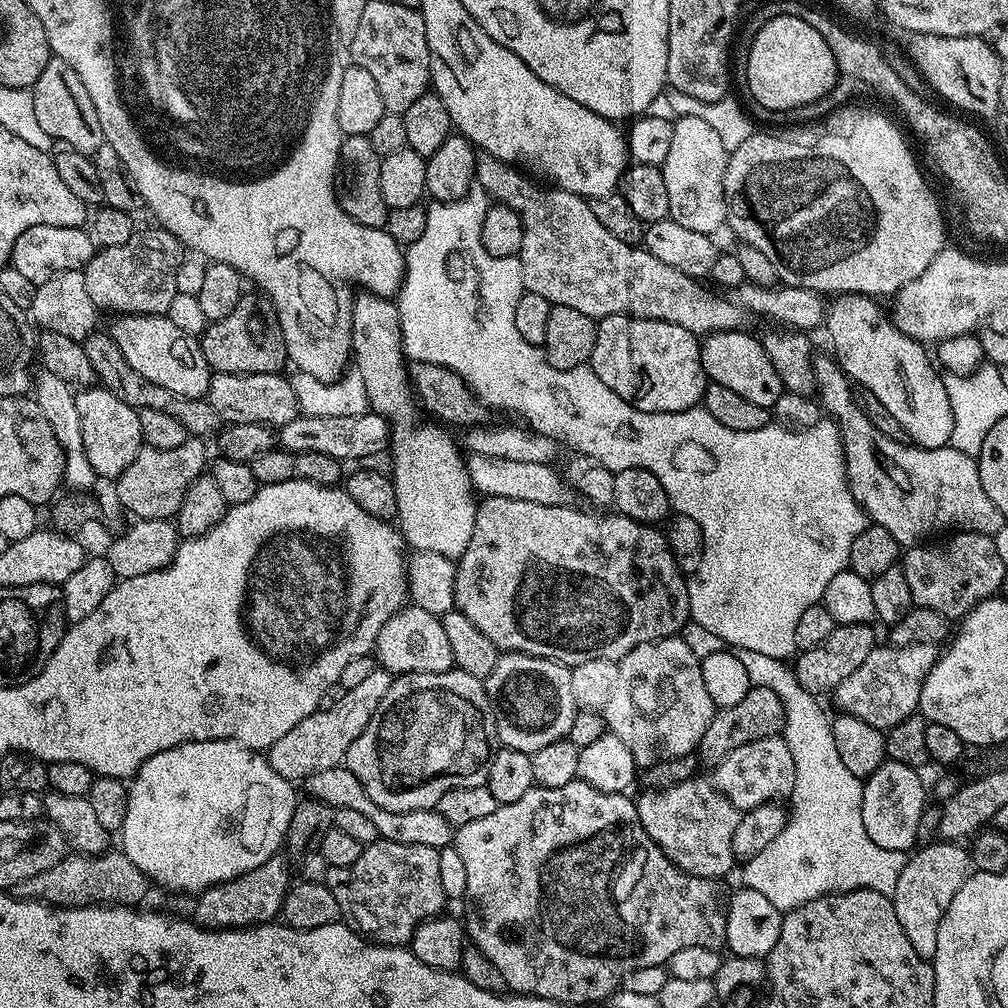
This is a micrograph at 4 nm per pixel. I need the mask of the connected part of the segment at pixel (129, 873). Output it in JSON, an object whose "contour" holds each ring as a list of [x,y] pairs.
{"contour":[[[109,850],[98,856],[68,854],[58,866],[34,874],[16,885],[17,897],[39,900],[58,908],[87,908],[89,906],[136,906],[148,892],[150,881],[122,850]]]}

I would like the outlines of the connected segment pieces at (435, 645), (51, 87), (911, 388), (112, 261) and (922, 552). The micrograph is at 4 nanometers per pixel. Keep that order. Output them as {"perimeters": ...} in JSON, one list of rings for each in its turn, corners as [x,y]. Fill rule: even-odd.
{"perimeters":[[[[405,606],[390,617],[376,639],[375,659],[379,667],[393,674],[425,672],[438,674],[453,671],[450,641],[446,638],[439,615],[427,613],[415,606]]],[[[53,58],[30,91],[34,98],[34,114],[38,117],[42,130],[46,130],[52,141],[89,154],[105,144],[102,125],[98,123],[98,114],[94,111],[94,102],[90,102],[90,94],[86,94],[82,78],[74,74],[69,64]]],[[[848,294],[826,312],[831,355],[845,375],[859,387],[868,388],[898,418],[910,434],[912,444],[924,448],[949,446],[954,430],[954,413],[950,406],[945,377],[936,373],[937,365],[923,343],[908,337],[879,308],[871,296]]],[[[153,226],[145,232],[133,231],[132,237],[122,246],[100,248],[96,255],[90,258],[82,271],[86,278],[86,290],[90,294],[90,302],[94,302],[97,310],[104,308],[111,314],[127,314],[129,316],[158,316],[170,310],[170,302],[176,297],[176,283],[178,282],[178,266],[185,259],[186,252],[180,239],[170,234],[165,228]]],[[[961,530],[949,536],[952,537],[941,544],[923,542],[909,547],[903,553],[902,567],[906,583],[910,585],[913,605],[934,610],[948,617],[949,621],[956,622],[972,612],[974,606],[983,600],[991,600],[1001,591],[1006,566],[993,537]]]]}

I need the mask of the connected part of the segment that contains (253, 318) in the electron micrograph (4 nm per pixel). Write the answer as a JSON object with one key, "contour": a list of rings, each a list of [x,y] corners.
{"contour":[[[256,290],[245,294],[226,318],[211,321],[199,341],[213,373],[266,374],[280,372],[283,364],[289,363],[288,344],[284,341],[276,307],[267,296]]]}

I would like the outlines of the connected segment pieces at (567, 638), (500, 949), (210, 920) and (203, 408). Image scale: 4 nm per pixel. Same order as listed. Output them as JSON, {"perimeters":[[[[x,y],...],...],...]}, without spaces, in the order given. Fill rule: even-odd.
{"perimeters":[[[[484,496],[476,505],[477,518],[469,546],[461,554],[456,564],[455,607],[460,610],[486,637],[490,638],[501,653],[525,652],[531,656],[541,656],[547,660],[557,660],[569,666],[581,664],[594,658],[619,661],[634,646],[647,640],[660,640],[663,636],[677,635],[680,627],[690,620],[690,584],[685,573],[676,564],[674,554],[668,545],[668,537],[657,525],[643,524],[619,514],[595,516],[574,506],[539,505],[538,502],[518,501],[515,498]]],[[[579,778],[566,782],[564,786],[554,786],[553,788],[542,788],[534,786],[530,790],[526,790],[526,794],[522,794],[522,798],[518,798],[518,802],[510,802],[509,804],[502,804],[496,807],[494,814],[490,814],[487,818],[478,818],[475,822],[466,822],[466,826],[455,829],[454,832],[454,847],[458,850],[458,858],[462,858],[462,863],[466,865],[466,890],[464,891],[464,900],[468,904],[468,920],[466,919],[466,936],[469,941],[477,948],[482,954],[486,954],[490,958],[490,962],[494,962],[494,966],[498,966],[499,972],[502,974],[505,985],[513,993],[521,996],[537,996],[543,1000],[553,1000],[562,1006],[568,1004],[592,1004],[595,1000],[607,1001],[612,993],[621,987],[622,980],[625,974],[632,971],[633,968],[645,968],[646,966],[664,966],[671,956],[678,954],[678,950],[686,950],[686,946],[706,946],[707,948],[715,948],[717,950],[725,947],[724,939],[726,938],[726,900],[725,897],[720,897],[720,888],[715,879],[707,876],[691,876],[688,872],[684,872],[677,864],[668,857],[662,849],[655,844],[649,836],[644,835],[644,828],[639,822],[634,823],[636,815],[636,802],[631,795],[623,792],[603,792],[594,786],[590,786],[586,781]],[[632,835],[638,836],[640,844],[631,844],[628,839]],[[612,876],[620,876],[620,880],[627,877],[626,891],[628,891],[628,900],[620,900],[620,904],[608,904],[608,880],[612,880]]],[[[283,855],[272,856],[262,866],[233,880],[205,888],[195,897],[196,909],[191,919],[202,928],[250,928],[253,924],[267,924],[281,915],[284,899],[290,887],[288,864]]],[[[94,331],[82,343],[86,350],[86,358],[90,358],[90,366],[94,366],[99,383],[112,391],[118,398],[122,398],[122,402],[126,402],[126,406],[137,410],[142,408],[162,410],[164,414],[178,418],[178,422],[182,422],[182,426],[186,426],[188,433],[196,438],[205,438],[204,436],[208,435],[211,437],[221,427],[220,416],[214,410],[214,406],[208,404],[207,399],[191,400],[185,396],[174,394],[170,390],[165,390],[163,386],[157,386],[156,383],[150,382],[150,378],[142,378],[142,374],[138,374],[138,370],[134,370],[134,366],[130,366],[130,362],[126,362],[122,350],[118,350],[118,342],[114,342],[114,338],[108,335],[107,331]]]]}

